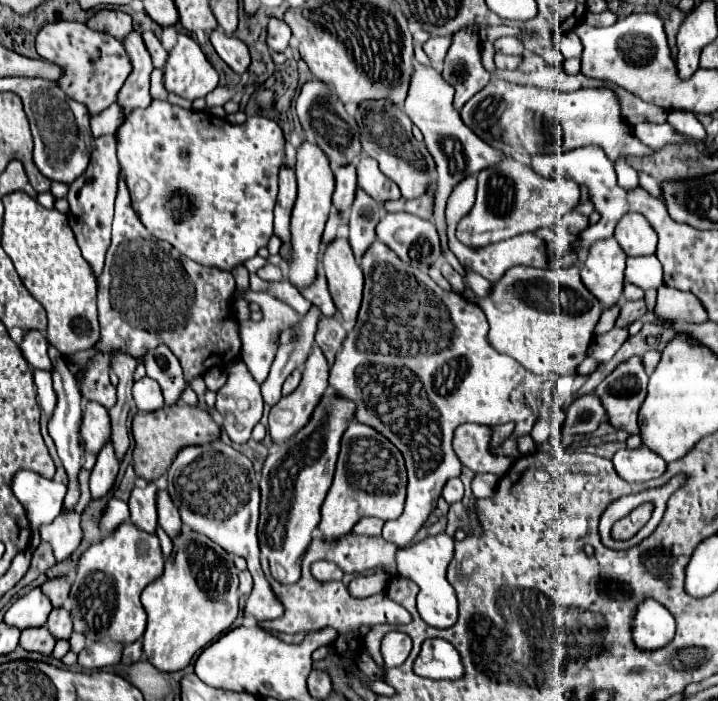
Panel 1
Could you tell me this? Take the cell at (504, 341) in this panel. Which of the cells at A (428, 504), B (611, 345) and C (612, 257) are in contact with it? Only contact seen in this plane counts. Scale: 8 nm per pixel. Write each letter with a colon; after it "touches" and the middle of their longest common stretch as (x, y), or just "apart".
A: touches (492, 346)
B: touches (590, 345)
C: touches (589, 289)

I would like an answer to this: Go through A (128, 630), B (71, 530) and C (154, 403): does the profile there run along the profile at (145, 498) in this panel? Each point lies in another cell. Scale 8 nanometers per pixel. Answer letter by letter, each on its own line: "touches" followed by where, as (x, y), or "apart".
A: touches (140, 528)
B: apart
C: apart

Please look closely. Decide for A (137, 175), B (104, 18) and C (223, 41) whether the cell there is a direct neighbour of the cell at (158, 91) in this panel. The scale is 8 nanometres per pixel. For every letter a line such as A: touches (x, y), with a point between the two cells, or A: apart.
A: touches (173, 103)
B: apart
C: apart

